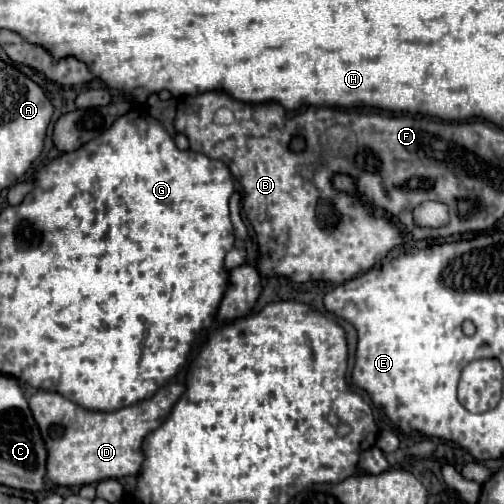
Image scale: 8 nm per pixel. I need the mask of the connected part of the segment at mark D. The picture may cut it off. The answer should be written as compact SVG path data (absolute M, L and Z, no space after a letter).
M170 382L152 398L116 412L92 412L56 392L36 392L30 398L30 410L48 450L46 478L56 486L84 486L106 478L136 476L144 460L142 440L168 418L182 392L182 384Z

